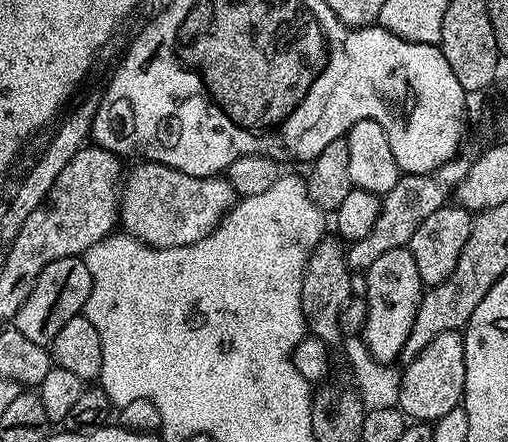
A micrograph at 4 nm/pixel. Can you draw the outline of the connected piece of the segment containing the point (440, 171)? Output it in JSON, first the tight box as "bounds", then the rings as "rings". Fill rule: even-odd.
{"bounds":[347,158,469,270],"rings":[[[456,158],[444,164],[432,167],[432,172],[411,172],[400,175],[397,186],[389,190],[379,201],[379,217],[373,222],[373,230],[365,234],[365,238],[350,241],[347,248],[347,264],[353,270],[365,270],[373,266],[377,258],[386,252],[397,252],[410,245],[413,234],[417,234],[417,226],[433,214],[433,210],[441,210],[454,197],[455,188],[467,176],[469,164],[465,159]]]}

